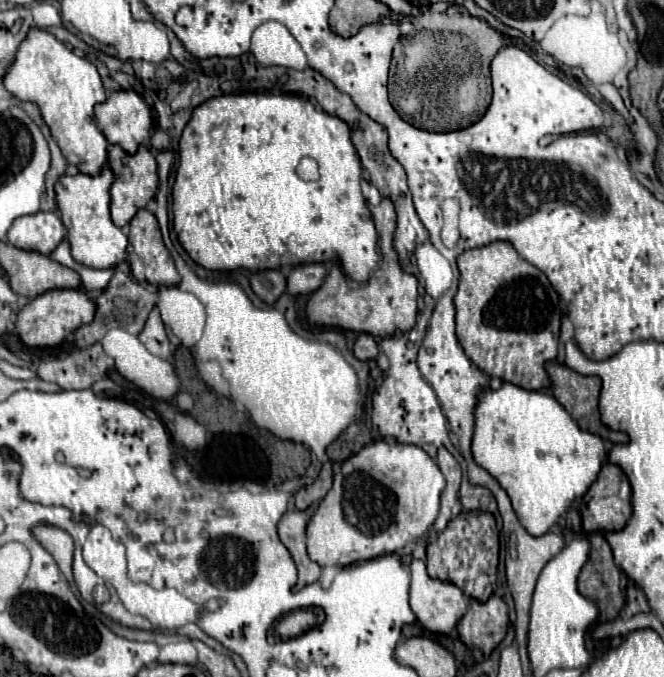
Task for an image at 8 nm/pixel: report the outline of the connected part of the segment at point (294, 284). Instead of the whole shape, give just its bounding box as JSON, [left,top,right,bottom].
[287,264,325,296]

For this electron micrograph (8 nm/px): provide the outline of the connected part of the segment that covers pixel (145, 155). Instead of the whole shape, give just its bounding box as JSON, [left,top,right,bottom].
[107,144,157,228]

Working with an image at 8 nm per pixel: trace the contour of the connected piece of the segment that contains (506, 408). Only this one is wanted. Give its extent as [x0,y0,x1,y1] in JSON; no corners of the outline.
[471,382,605,534]

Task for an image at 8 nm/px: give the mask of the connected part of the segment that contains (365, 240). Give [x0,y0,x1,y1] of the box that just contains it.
[173,94,379,284]

